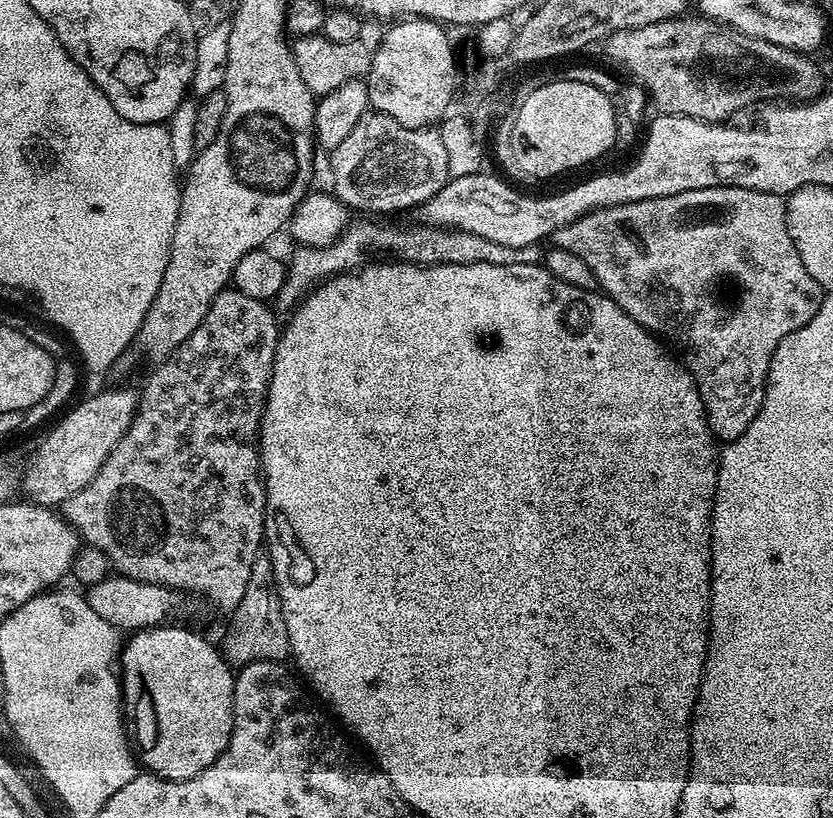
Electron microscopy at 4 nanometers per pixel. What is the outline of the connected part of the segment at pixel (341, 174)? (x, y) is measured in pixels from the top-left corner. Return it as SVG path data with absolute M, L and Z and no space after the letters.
M369 110L350 130L350 135L336 148L331 149L332 184L334 195L349 210L357 208L360 212L404 212L407 208L419 209L421 204L442 190L450 177L446 162L446 146L442 146L439 131L432 128L407 128L402 122L394 122L386 114Z

